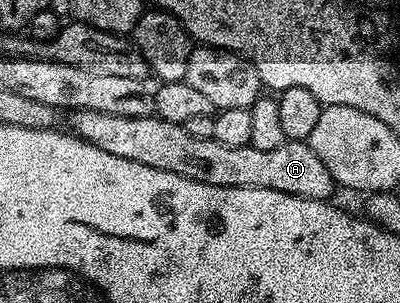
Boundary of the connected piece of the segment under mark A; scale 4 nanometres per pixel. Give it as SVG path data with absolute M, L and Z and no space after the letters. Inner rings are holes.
M78 110L68 112L66 118L71 135L98 146L98 150L106 150L106 154L130 158L130 162L142 162L142 166L154 166L154 170L182 174L198 182L231 188L282 190L282 194L311 200L328 200L334 189L330 170L322 166L322 158L314 154L307 142L290 140L278 146L278 150L254 150L251 146L235 148L222 146L213 139L194 138L182 124L166 122L154 114L122 118L118 114L101 114L98 110Z

